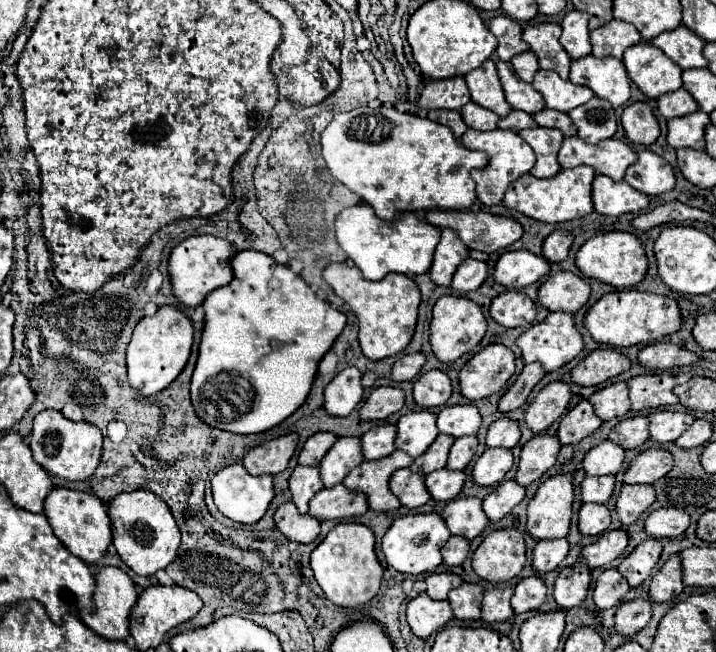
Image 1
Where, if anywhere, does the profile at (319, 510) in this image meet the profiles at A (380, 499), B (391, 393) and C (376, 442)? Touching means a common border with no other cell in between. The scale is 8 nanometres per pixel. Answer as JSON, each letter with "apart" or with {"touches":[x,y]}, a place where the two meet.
{"A":{"touches":[357,491]},"B":"apart","C":"apart"}

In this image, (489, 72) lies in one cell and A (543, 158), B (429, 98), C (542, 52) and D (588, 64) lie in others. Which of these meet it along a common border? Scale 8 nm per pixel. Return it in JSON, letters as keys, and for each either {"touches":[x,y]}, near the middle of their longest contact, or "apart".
{"A":"apart","B":{"touches":[468,88]},"C":"apart","D":"apart"}

